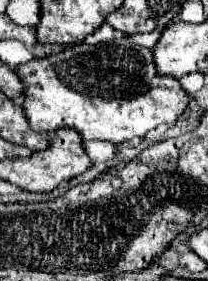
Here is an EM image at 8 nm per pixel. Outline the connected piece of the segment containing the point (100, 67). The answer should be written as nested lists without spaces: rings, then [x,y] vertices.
[[[126,37],[120,41],[110,41],[102,45],[74,45],[60,53],[46,55],[44,59],[32,59],[16,67],[16,73],[24,85],[24,115],[30,127],[38,133],[52,133],[58,127],[76,129],[84,141],[100,139],[110,143],[122,143],[124,139],[144,137],[150,129],[162,123],[176,123],[178,117],[186,111],[190,99],[182,91],[180,81],[170,77],[158,77],[154,73],[154,57],[152,51],[146,47],[138,47]]]

